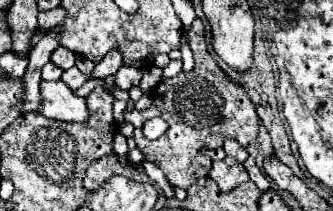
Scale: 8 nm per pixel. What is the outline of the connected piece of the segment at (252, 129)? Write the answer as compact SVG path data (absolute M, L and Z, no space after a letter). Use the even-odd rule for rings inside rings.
M199 18L193 20L187 38L195 56L195 70L181 72L175 78L163 80L151 94L153 96L151 108L143 112L135 110L125 116L125 120L135 126L137 148L145 154L149 162L157 164L163 170L171 186L179 186L179 188L189 188L191 184L195 184L195 180L205 178L209 174L213 160L209 156L199 154L203 146L211 150L221 148L227 138L235 138L241 146L249 146L257 138L259 124L261 124L255 112L255 102L249 98L247 90L241 84L233 82L213 60L205 38L205 26ZM155 116L167 120L169 128L161 138L147 140L141 128L145 120Z

